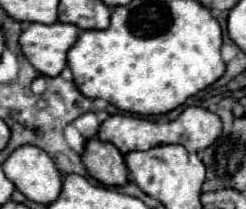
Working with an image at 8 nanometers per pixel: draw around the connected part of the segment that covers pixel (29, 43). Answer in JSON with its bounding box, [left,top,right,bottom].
[20,22,78,76]

